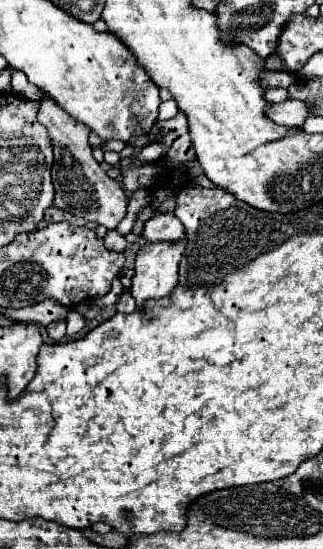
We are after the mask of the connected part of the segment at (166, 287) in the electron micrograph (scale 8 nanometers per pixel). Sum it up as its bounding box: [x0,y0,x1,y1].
[131,243,185,311]

